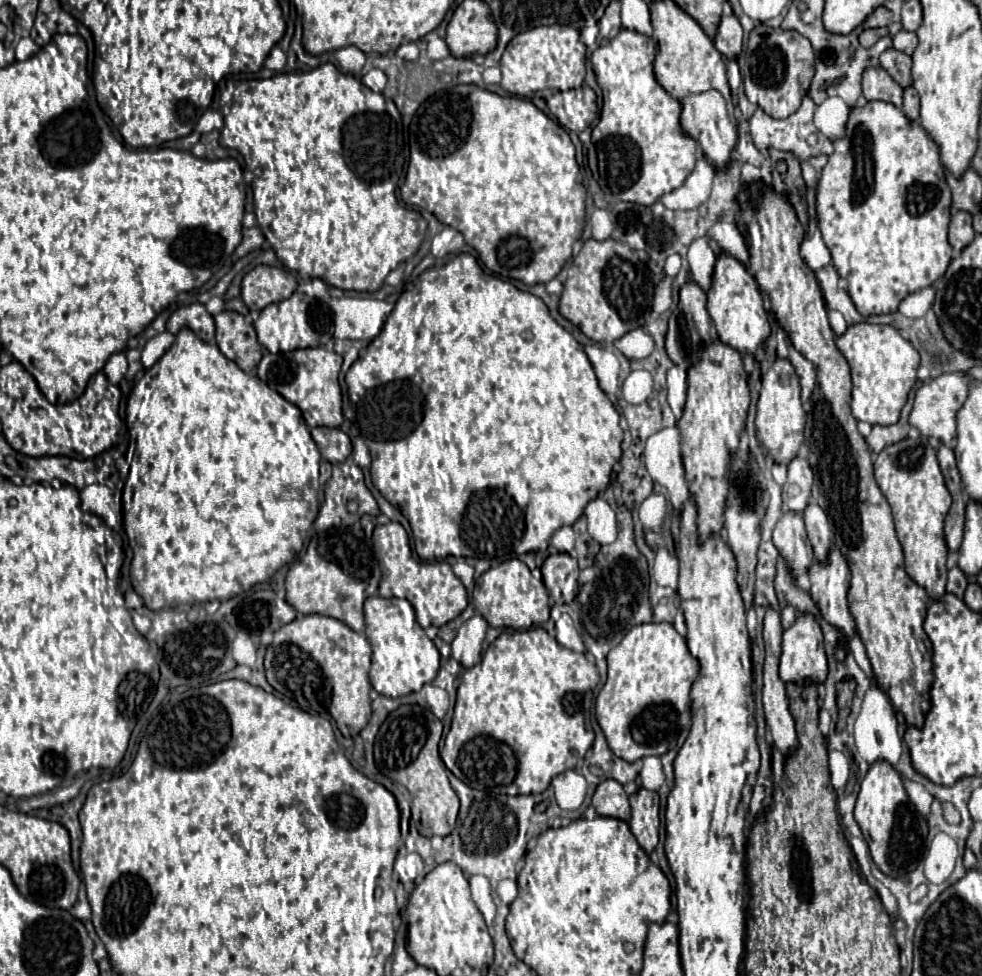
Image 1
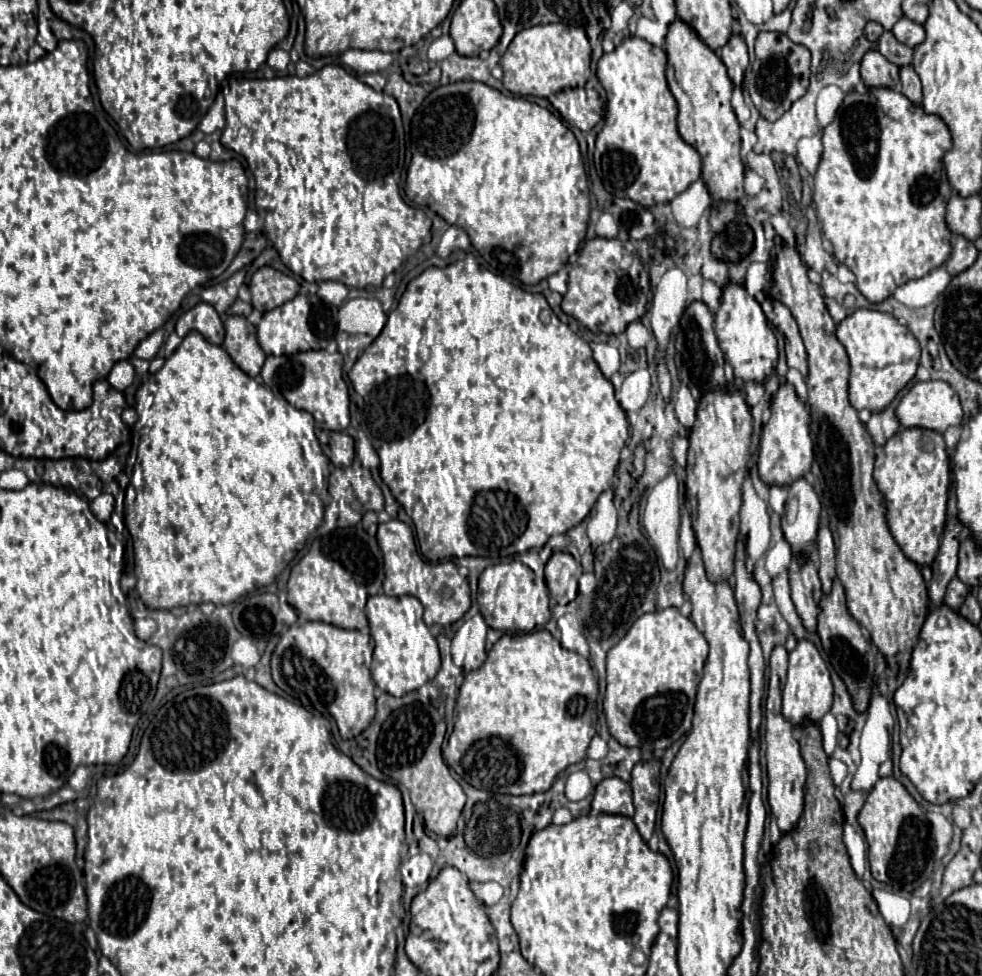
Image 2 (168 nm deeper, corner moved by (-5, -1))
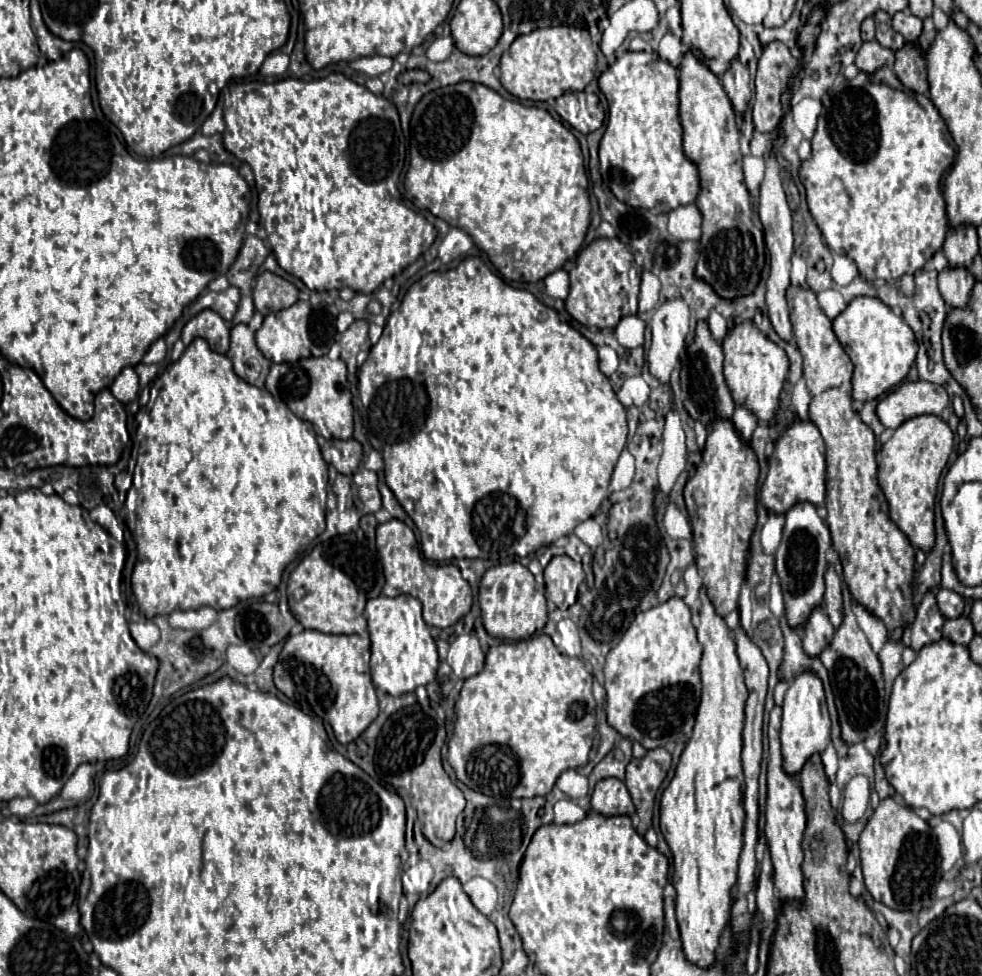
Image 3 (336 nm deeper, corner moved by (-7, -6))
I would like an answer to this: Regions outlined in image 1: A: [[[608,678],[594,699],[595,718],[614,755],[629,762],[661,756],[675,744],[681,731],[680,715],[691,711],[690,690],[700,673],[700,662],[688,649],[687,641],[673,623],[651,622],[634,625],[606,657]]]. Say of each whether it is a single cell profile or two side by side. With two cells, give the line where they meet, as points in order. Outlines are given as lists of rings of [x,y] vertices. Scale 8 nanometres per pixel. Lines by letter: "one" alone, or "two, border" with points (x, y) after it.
A: one

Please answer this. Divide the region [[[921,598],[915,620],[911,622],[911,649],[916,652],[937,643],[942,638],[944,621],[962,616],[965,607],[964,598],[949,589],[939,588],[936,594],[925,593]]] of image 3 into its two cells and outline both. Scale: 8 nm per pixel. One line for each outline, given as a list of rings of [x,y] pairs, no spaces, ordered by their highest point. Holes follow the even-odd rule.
[[[939,588],[935,594],[939,612],[944,619],[953,619],[963,614],[964,598],[958,595],[956,591]]]
[[[925,593],[921,598],[921,604],[916,608],[915,620],[911,622],[911,649],[916,652],[942,638],[942,628],[946,620],[939,612],[934,593]]]

